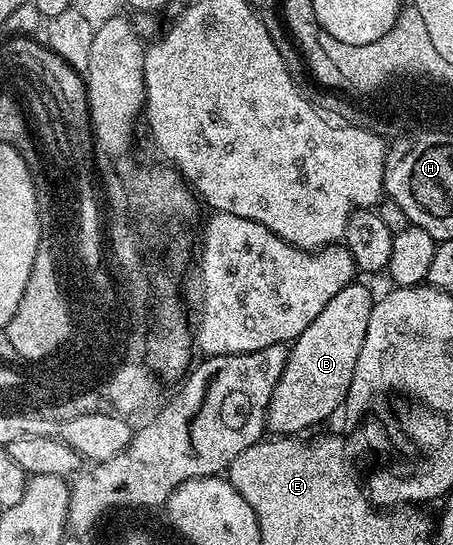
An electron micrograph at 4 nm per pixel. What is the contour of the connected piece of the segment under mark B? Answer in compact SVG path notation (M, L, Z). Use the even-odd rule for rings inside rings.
M354 281L346 285L346 289L341 289L326 304L326 309L322 309L306 329L302 329L300 336L288 347L288 360L282 369L282 377L278 377L278 385L274 385L274 393L270 397L266 424L269 432L280 437L296 437L304 433L300 431L326 422L335 411L337 414L343 408L354 377L354 365L358 365L358 353L362 353L362 341L366 341L366 325L370 325L373 302L374 295L360 281Z

